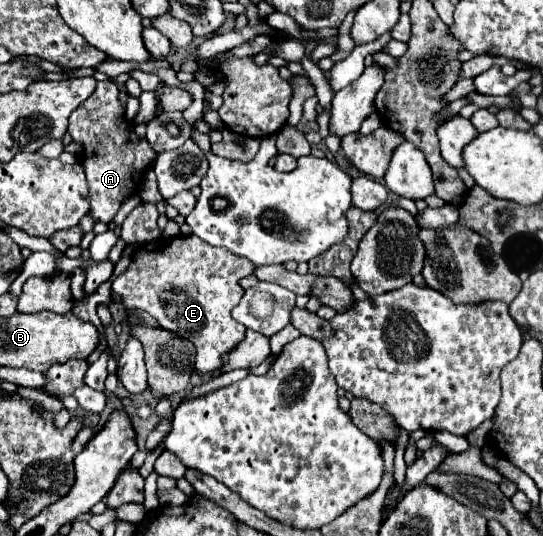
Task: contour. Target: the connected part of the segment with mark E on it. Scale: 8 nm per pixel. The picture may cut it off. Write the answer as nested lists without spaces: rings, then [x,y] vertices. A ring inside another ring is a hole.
[[[176,236],[176,238],[158,238],[150,244],[138,246],[130,254],[128,268],[114,278],[112,290],[118,292],[124,298],[126,308],[138,308],[148,312],[152,318],[158,320],[158,324],[182,338],[188,338],[196,346],[196,370],[198,372],[218,372],[222,366],[222,354],[230,352],[238,342],[244,338],[244,326],[238,324],[230,312],[240,302],[244,290],[240,288],[238,280],[244,276],[250,276],[254,270],[254,264],[242,256],[234,256],[232,252],[226,252],[226,248],[214,248],[206,244],[204,240],[198,240],[198,236]]]

